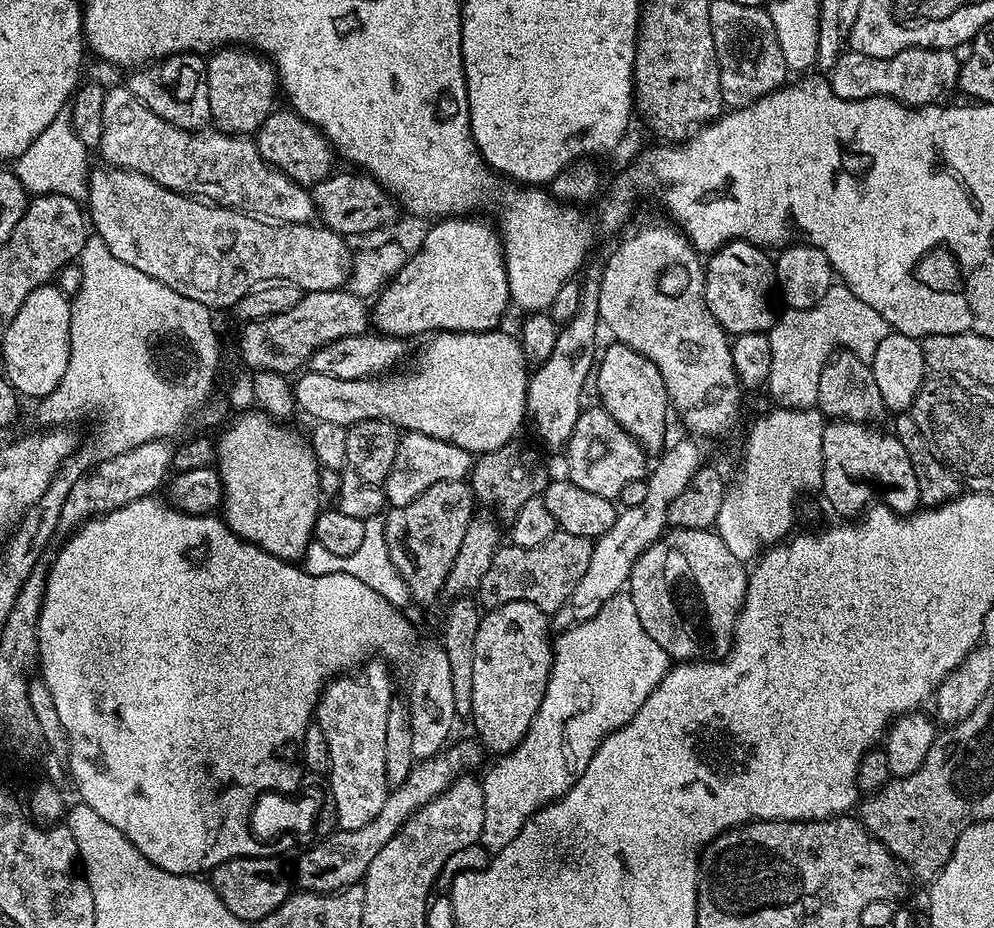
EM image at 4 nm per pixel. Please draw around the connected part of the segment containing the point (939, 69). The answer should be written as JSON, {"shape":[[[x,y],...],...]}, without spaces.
{"shape":[[[907,48],[890,58],[874,58],[861,52],[841,51],[826,79],[838,98],[865,100],[885,96],[899,104],[940,104],[960,82],[960,63],[950,48]]]}

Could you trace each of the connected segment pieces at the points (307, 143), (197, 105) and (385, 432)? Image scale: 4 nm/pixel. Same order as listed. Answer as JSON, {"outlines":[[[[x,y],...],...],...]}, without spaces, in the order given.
{"outlines":[[[[273,110],[264,119],[262,126],[254,134],[258,154],[268,163],[269,168],[276,168],[286,174],[302,188],[313,189],[318,182],[333,175],[332,156],[334,149],[320,129],[303,120],[298,113],[291,110]]],[[[179,52],[151,61],[133,71],[126,87],[144,103],[158,118],[170,122],[175,128],[187,132],[200,132],[209,127],[210,86],[208,85],[208,61],[195,52]]],[[[363,420],[351,425],[347,431],[345,464],[339,471],[338,507],[342,514],[368,522],[385,511],[384,483],[390,474],[390,466],[394,466],[394,454],[398,454],[402,432],[388,420]]]]}

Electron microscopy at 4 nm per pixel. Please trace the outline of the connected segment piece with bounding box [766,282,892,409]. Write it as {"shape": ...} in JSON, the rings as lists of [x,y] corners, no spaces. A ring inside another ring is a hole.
{"shape":[[[834,282],[822,301],[813,307],[788,308],[777,317],[769,332],[771,364],[766,392],[777,407],[815,407],[822,370],[838,349],[870,362],[880,342],[891,332],[878,311],[871,309],[842,282]]]}

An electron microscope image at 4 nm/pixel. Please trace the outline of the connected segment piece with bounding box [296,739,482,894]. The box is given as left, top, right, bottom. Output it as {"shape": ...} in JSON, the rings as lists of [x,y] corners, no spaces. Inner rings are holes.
{"shape":[[[475,739],[472,740],[464,740],[461,744],[451,745],[456,760],[451,760],[450,757],[444,756],[445,754],[437,754],[413,764],[406,782],[399,788],[389,791],[386,802],[378,818],[374,818],[374,822],[366,822],[366,826],[358,830],[333,831],[331,836],[325,836],[316,842],[320,844],[306,849],[296,864],[296,880],[300,883],[297,885],[305,892],[329,894],[359,885],[368,872],[370,862],[374,862],[374,858],[378,855],[378,850],[382,850],[382,846],[386,846],[386,842],[394,838],[396,831],[408,821],[413,812],[417,812],[427,800],[433,800],[435,796],[445,792],[452,781],[457,779],[458,773],[464,774],[467,773],[464,772],[467,768],[479,766],[482,748]]]}

